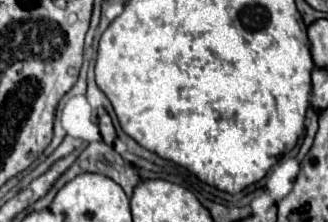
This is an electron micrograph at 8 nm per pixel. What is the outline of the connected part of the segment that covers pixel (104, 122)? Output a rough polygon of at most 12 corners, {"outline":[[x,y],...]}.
{"outline":[[107,113],[99,115],[99,131],[107,145],[115,141],[115,127]]}

